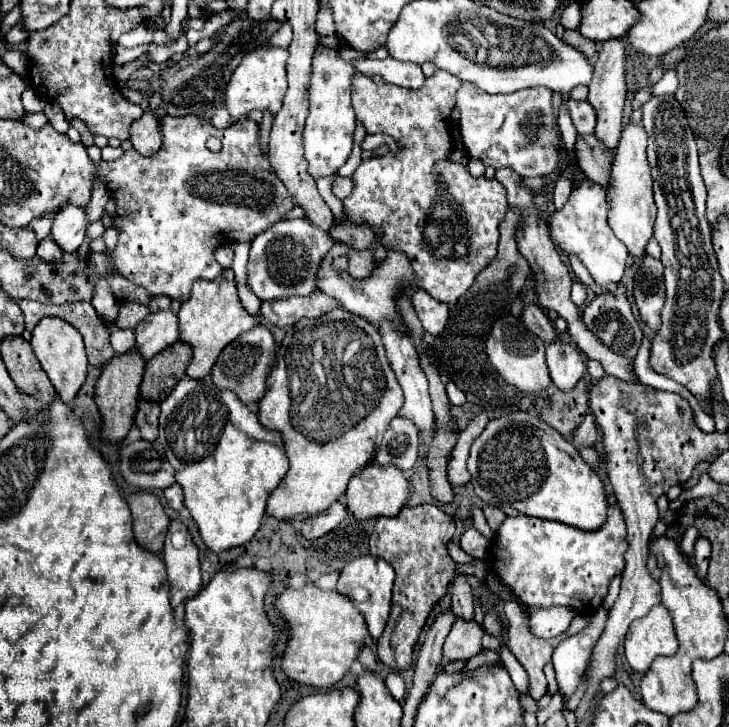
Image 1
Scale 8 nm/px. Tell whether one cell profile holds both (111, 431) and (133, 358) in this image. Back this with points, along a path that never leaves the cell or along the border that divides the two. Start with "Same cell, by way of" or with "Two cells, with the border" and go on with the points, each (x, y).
Same cell, by way of (117, 416)

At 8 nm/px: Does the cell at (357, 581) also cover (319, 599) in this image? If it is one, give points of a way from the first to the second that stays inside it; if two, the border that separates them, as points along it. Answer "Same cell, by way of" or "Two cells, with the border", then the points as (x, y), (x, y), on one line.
Two cells, with the border (336, 589), (337, 592), (347, 595), (347, 598), (351, 598), (353, 604), (363, 614), (369, 629), (369, 640)

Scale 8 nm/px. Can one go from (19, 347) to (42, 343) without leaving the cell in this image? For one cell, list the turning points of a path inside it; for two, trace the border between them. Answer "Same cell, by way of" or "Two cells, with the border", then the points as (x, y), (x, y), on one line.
Two cells, with the border (30, 342), (33, 352), (37, 357), (37, 360), (39, 360), (42, 369), (47, 373), (49, 380), (51, 380), (51, 382), (53, 383), (56, 392)

